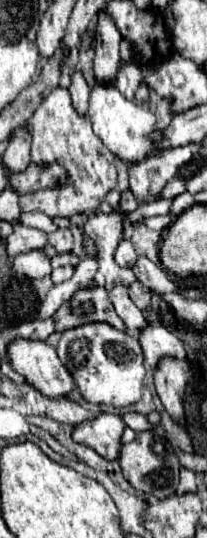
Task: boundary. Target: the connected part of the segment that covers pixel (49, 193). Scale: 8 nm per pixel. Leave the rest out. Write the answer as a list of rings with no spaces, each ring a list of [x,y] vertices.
[[[55,88],[35,110],[29,120],[33,132],[31,160],[37,164],[49,164],[53,160],[61,162],[67,170],[69,184],[67,188],[47,188],[33,194],[25,194],[19,198],[19,206],[23,212],[45,212],[47,216],[65,216],[71,218],[79,212],[95,212],[99,202],[107,196],[109,190],[115,188],[117,170],[113,166],[113,154],[103,146],[99,136],[95,136],[91,122],[87,116],[81,116],[71,106],[69,90]]]

